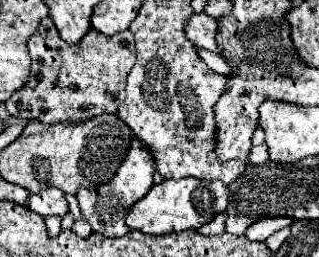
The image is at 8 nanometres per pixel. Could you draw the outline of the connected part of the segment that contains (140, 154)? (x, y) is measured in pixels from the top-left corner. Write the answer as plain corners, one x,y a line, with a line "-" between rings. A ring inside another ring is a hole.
135,139
131,143
131,149
125,157
125,161
121,163
121,167
117,169
117,173
113,175
113,179
97,189
79,189
77,191
77,199
79,199
79,207
83,217
91,223
93,231
105,235
105,237
121,237
123,233
129,231
129,227
125,225
125,213
129,209
129,205
133,205
135,201
139,201
153,185
153,173
155,173
155,165
153,165
153,157
151,153

